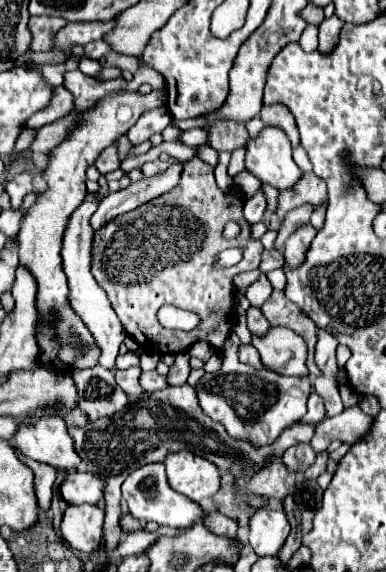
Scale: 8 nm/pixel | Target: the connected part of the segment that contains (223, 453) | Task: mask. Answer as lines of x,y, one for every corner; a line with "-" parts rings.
189,384
183,386
169,386
159,392
143,392
139,400
129,402
121,412
113,414
113,418
101,418
97,422
89,422
83,428
71,426
69,434
85,464
85,470
103,478
105,482
105,544
109,550
117,548
121,538
121,484
125,478
151,462
163,462
169,452
189,450
197,456
211,460
219,470
231,472
233,464
241,464
243,470
251,470
253,466
267,466
269,458
281,458
285,448
295,446
299,440
309,442
313,436
315,426
311,424
293,424
293,428
285,428
281,436
269,444
267,448
253,448
249,440
235,440
199,406
197,394

